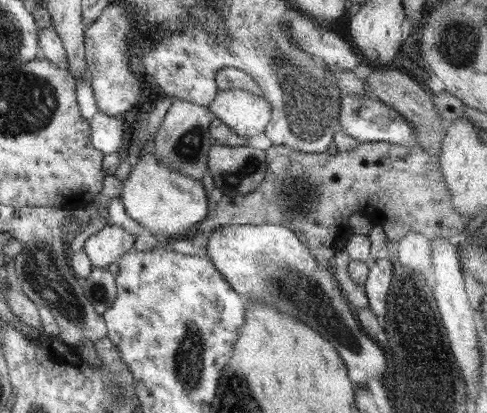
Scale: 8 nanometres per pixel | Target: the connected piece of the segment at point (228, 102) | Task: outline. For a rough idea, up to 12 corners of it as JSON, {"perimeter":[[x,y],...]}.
{"perimeter":[[241,89],[219,90],[208,106],[248,141],[263,133],[272,105]]}

